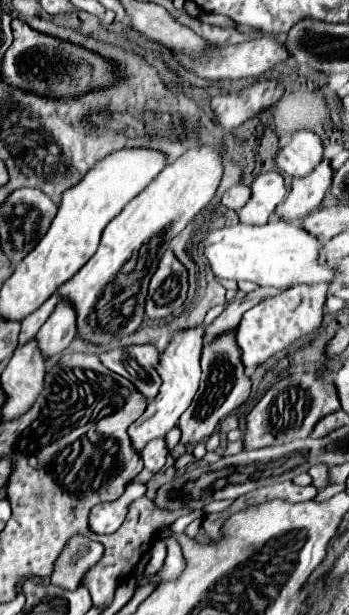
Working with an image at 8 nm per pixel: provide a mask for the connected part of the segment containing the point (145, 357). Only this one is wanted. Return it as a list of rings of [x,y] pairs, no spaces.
[[[141,344],[141,346],[113,348],[113,350],[101,352],[99,360],[109,370],[131,380],[147,400],[153,400],[153,396],[157,396],[161,378],[155,372],[157,360],[159,360],[159,352],[155,346]]]

